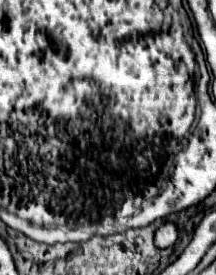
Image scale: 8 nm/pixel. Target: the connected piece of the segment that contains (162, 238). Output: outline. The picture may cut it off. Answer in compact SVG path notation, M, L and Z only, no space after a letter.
M164 222L158 230L156 230L156 238L154 238L154 244L158 248L168 248L172 244L176 244L178 240L178 228L174 222Z

